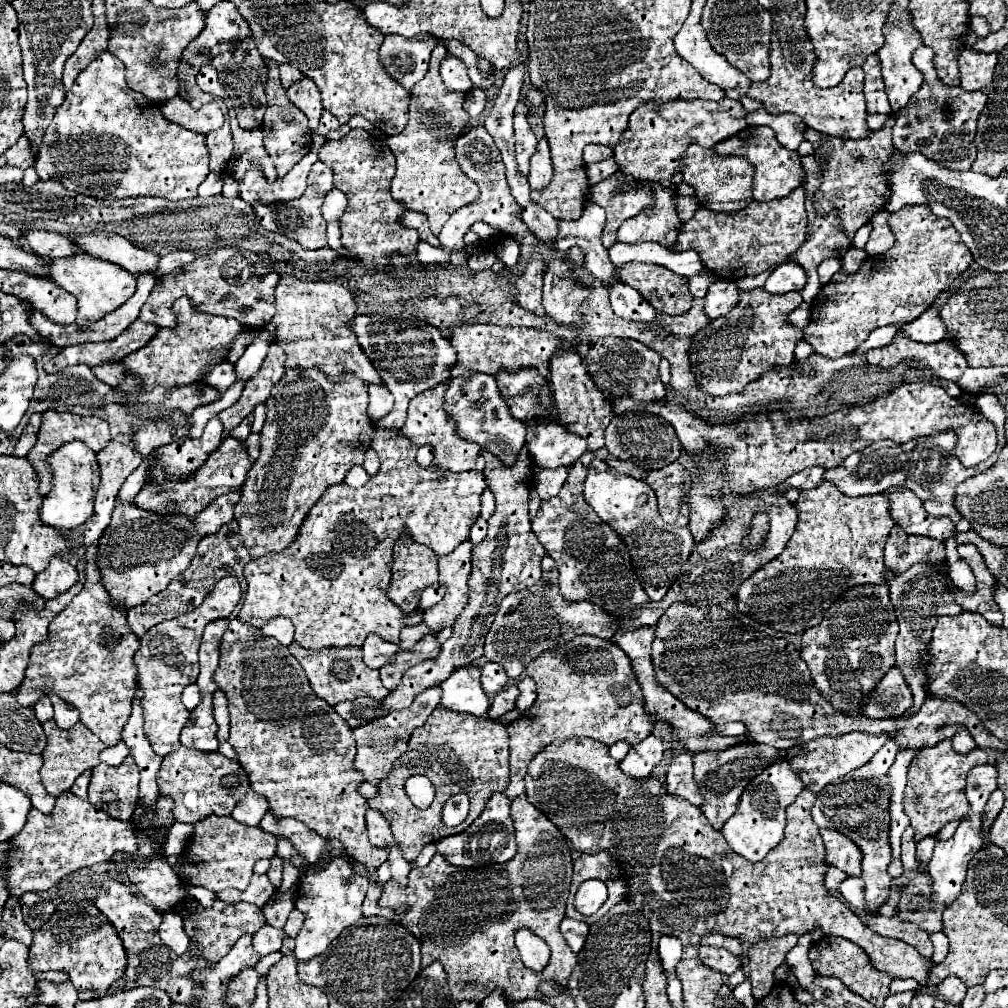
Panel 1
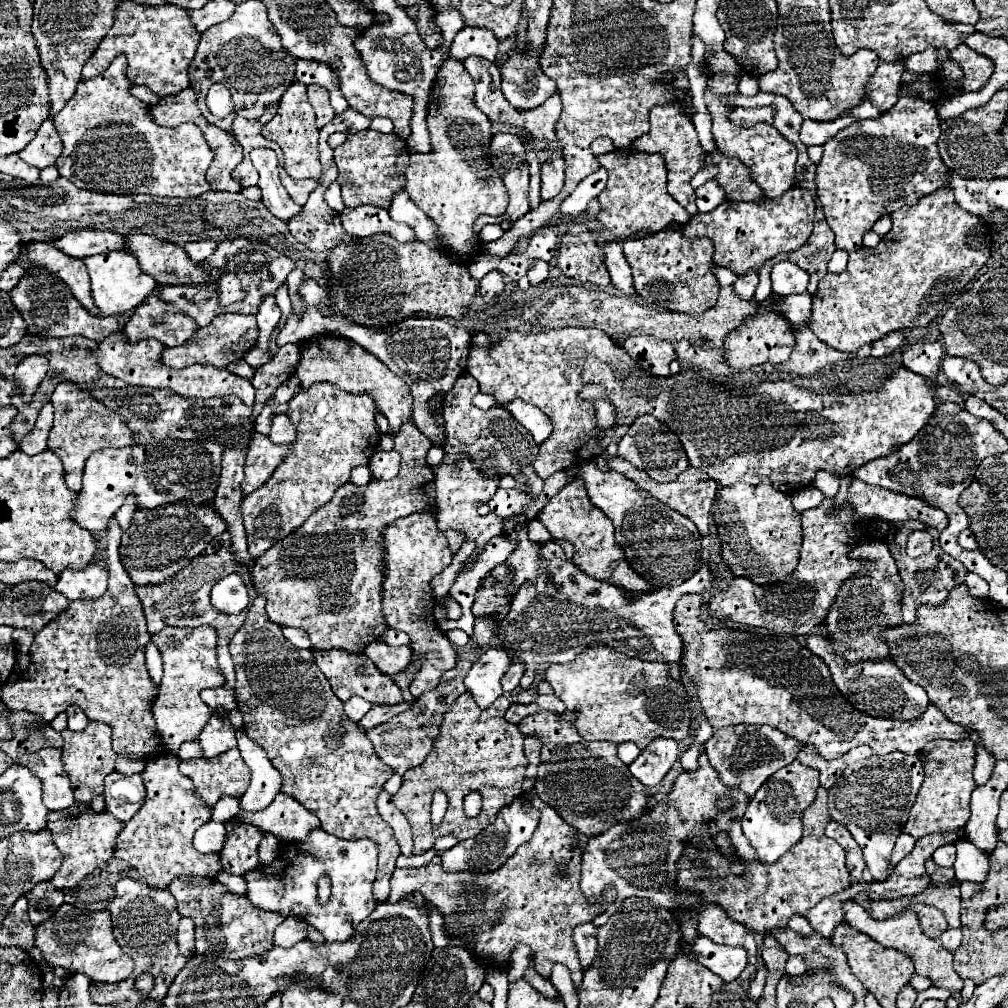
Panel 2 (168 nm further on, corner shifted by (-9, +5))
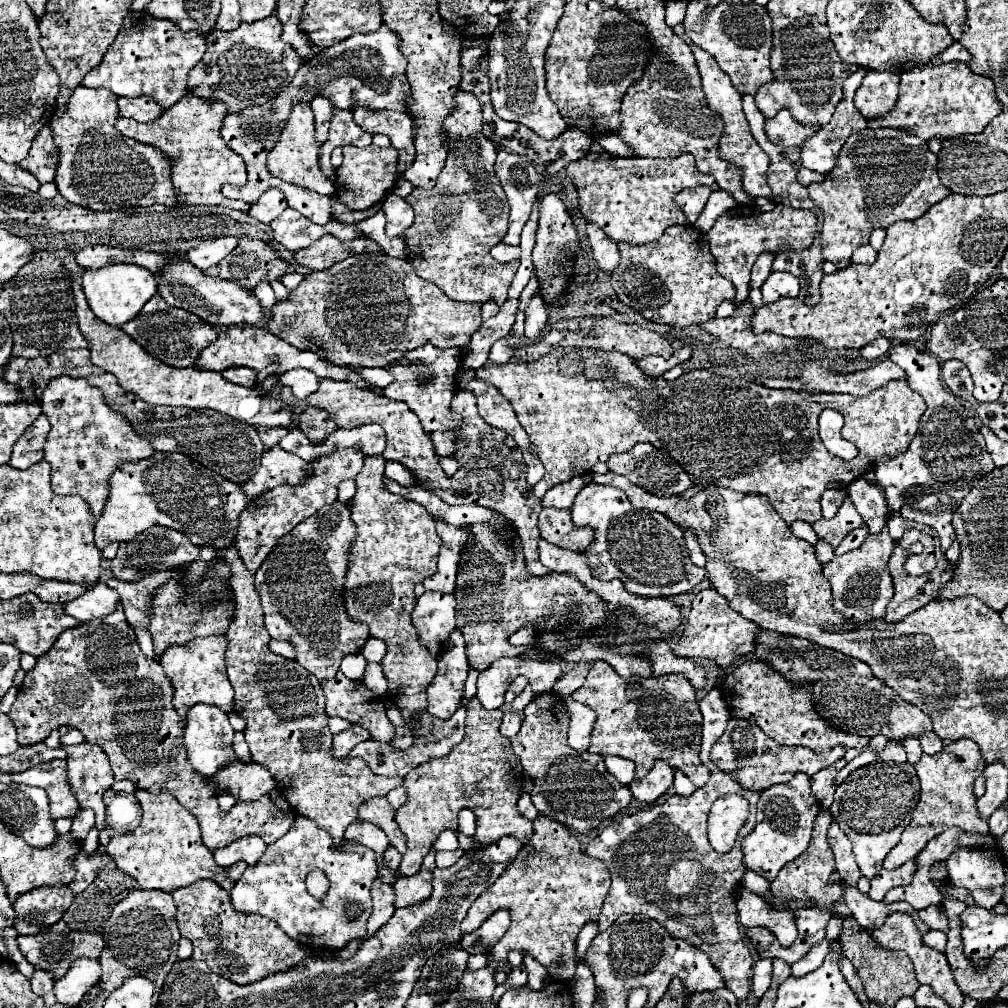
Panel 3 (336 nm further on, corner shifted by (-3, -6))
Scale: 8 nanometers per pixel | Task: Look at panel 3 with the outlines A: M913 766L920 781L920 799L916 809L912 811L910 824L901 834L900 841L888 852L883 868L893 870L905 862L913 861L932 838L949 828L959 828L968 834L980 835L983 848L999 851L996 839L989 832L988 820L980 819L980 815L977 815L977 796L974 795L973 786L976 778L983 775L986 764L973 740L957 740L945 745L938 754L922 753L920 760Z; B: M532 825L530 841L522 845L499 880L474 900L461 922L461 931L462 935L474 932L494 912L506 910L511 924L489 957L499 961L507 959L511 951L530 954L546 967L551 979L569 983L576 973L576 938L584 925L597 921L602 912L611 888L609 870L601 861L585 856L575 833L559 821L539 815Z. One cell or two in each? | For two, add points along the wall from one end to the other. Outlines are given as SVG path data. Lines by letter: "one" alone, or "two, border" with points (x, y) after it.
A: one
B: one

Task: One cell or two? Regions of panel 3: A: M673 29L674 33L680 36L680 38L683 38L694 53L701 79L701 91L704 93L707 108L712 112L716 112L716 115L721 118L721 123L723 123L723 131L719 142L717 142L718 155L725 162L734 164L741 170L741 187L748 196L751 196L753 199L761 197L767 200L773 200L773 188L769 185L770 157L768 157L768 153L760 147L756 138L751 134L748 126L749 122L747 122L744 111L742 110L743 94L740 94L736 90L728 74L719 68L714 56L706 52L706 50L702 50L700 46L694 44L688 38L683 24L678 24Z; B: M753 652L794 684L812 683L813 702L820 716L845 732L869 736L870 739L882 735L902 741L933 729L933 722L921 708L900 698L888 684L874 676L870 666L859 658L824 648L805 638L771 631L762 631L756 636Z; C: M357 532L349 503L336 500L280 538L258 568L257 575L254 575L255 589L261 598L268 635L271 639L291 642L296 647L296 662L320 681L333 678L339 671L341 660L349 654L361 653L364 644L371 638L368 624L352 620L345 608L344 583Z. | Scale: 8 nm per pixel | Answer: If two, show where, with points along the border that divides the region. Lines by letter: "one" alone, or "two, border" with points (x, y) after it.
A: one
B: one
C: one

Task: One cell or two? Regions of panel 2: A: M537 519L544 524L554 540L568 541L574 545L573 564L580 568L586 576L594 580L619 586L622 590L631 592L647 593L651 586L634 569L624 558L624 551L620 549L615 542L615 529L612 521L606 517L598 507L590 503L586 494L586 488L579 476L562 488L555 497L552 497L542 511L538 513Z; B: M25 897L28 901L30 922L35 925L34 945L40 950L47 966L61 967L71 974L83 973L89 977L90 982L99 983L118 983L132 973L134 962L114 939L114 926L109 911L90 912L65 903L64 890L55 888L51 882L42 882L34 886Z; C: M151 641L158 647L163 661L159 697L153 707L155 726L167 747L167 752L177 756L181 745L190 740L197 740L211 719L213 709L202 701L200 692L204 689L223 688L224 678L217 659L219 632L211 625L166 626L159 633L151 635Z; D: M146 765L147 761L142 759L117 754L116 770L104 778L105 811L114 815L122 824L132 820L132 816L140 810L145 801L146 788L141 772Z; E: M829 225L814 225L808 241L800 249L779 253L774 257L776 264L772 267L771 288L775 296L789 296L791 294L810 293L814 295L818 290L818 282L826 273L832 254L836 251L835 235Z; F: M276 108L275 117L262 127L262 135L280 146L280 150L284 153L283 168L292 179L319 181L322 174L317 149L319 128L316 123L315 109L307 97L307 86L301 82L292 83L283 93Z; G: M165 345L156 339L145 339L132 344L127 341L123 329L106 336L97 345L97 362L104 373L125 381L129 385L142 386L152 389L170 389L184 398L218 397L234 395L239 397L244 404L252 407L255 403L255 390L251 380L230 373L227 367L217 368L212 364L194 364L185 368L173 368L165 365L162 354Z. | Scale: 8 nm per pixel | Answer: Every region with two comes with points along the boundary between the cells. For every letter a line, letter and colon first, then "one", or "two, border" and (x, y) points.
A: one
B: two, border (64, 901), (51, 916), (35, 926)
C: one
D: two, border (115, 770), (129, 775), (140, 774)
E: two, border (776, 263), (780, 260), (787, 260), (801, 267), (809, 275), (806, 291)
F: one
G: one

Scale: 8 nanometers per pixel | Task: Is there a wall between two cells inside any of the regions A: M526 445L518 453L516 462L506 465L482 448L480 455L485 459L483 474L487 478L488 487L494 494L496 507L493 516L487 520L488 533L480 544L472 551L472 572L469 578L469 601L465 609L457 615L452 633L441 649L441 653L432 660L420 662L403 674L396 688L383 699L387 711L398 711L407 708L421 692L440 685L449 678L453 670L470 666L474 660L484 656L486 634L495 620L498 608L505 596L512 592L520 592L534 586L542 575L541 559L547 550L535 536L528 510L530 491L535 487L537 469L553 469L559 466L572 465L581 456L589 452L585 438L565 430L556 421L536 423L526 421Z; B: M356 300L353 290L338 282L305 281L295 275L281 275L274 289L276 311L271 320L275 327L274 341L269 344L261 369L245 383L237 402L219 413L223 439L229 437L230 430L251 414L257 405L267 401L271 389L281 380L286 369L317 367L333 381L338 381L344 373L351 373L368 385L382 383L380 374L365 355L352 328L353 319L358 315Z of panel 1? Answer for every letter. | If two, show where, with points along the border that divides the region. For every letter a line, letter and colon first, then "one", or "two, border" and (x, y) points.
A: two, border (526, 444), (528, 453), (533, 458), (537, 468)
B: two, border (275, 341), (285, 355), (284, 366), (286, 368)

